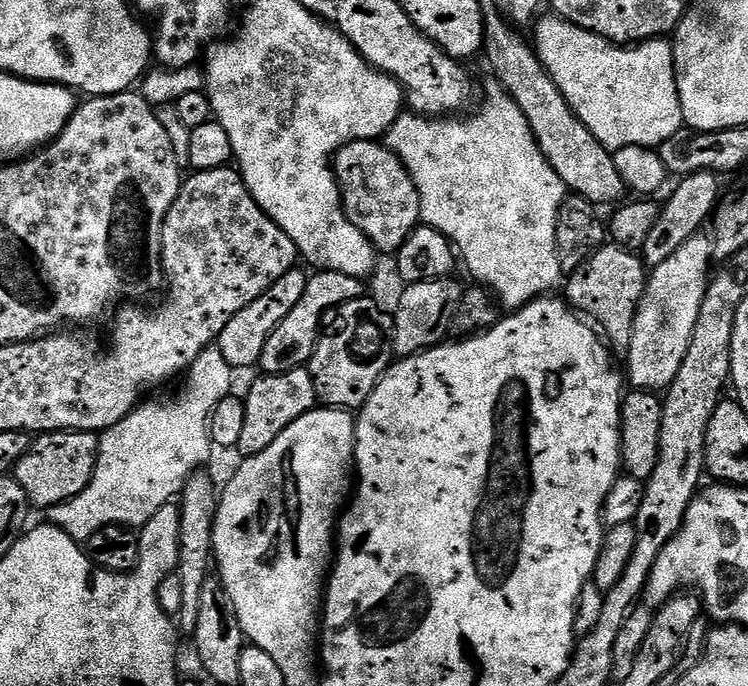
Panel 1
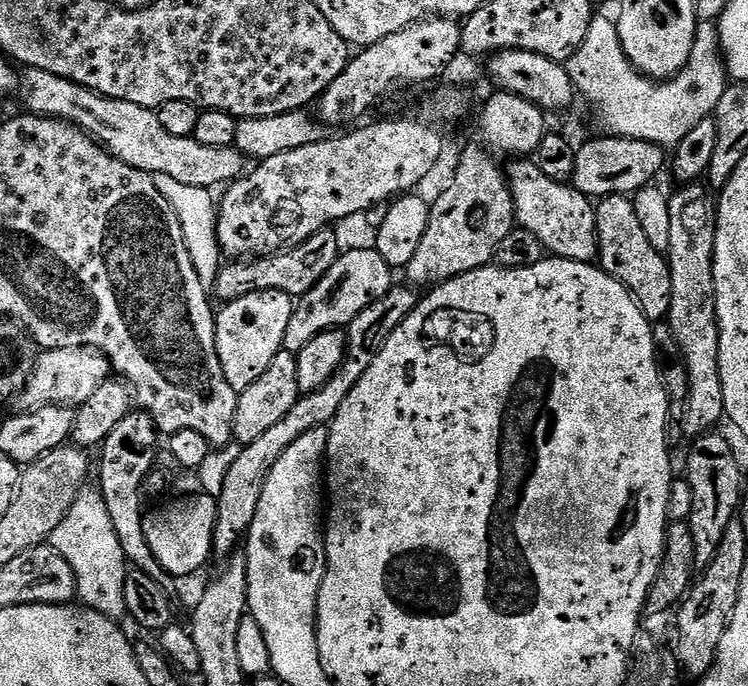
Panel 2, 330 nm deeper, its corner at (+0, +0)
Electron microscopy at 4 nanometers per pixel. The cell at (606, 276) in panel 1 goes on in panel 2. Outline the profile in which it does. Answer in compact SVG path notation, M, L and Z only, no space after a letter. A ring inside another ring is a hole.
M606 196L595 205L598 230L598 264L636 299L646 318L660 322L670 310L670 270L665 253L654 250L628 196Z

